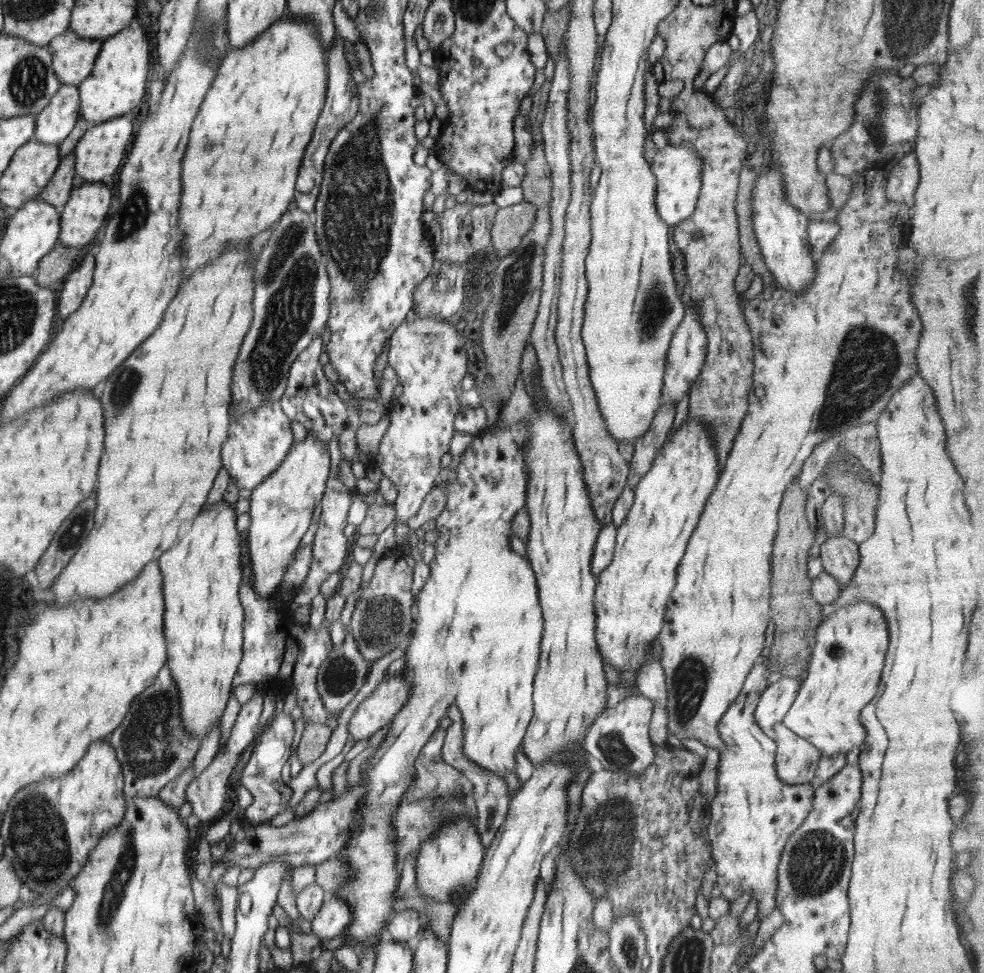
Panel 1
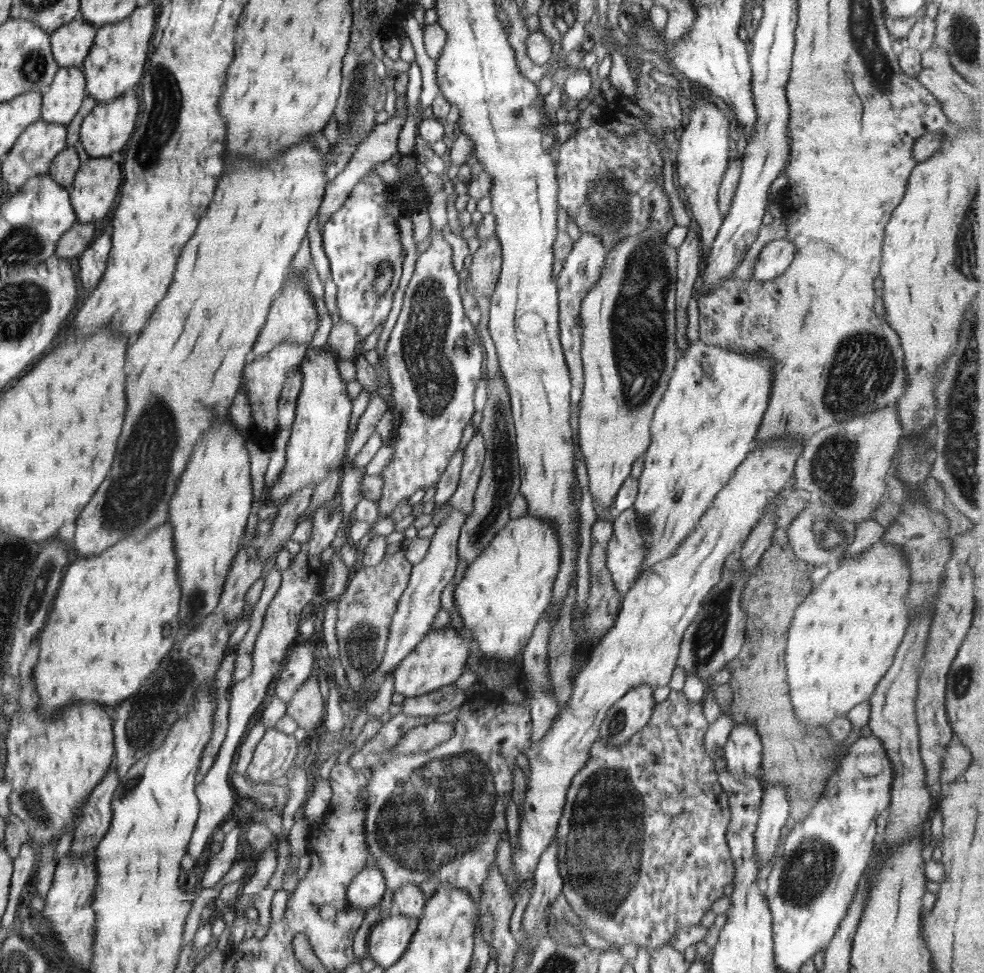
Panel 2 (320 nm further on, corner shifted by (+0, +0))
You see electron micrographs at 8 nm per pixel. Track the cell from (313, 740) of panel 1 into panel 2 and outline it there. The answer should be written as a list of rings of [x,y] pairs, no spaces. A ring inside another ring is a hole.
[[[311,674],[287,702],[286,713],[292,716],[299,727],[308,732],[319,731],[322,727],[324,700],[320,694],[317,676]]]

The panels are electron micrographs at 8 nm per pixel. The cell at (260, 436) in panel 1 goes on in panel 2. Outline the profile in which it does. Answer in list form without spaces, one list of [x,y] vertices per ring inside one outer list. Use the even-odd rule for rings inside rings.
[[[282,342],[276,348],[272,348],[270,356],[264,356],[260,360],[248,360],[242,374],[247,390],[244,392],[248,396],[252,415],[250,427],[246,430],[248,440],[262,442],[266,444],[266,448],[270,449],[273,438],[279,429],[279,400],[282,389],[289,373],[292,373],[303,362],[308,348],[309,346],[304,346],[304,344]]]

